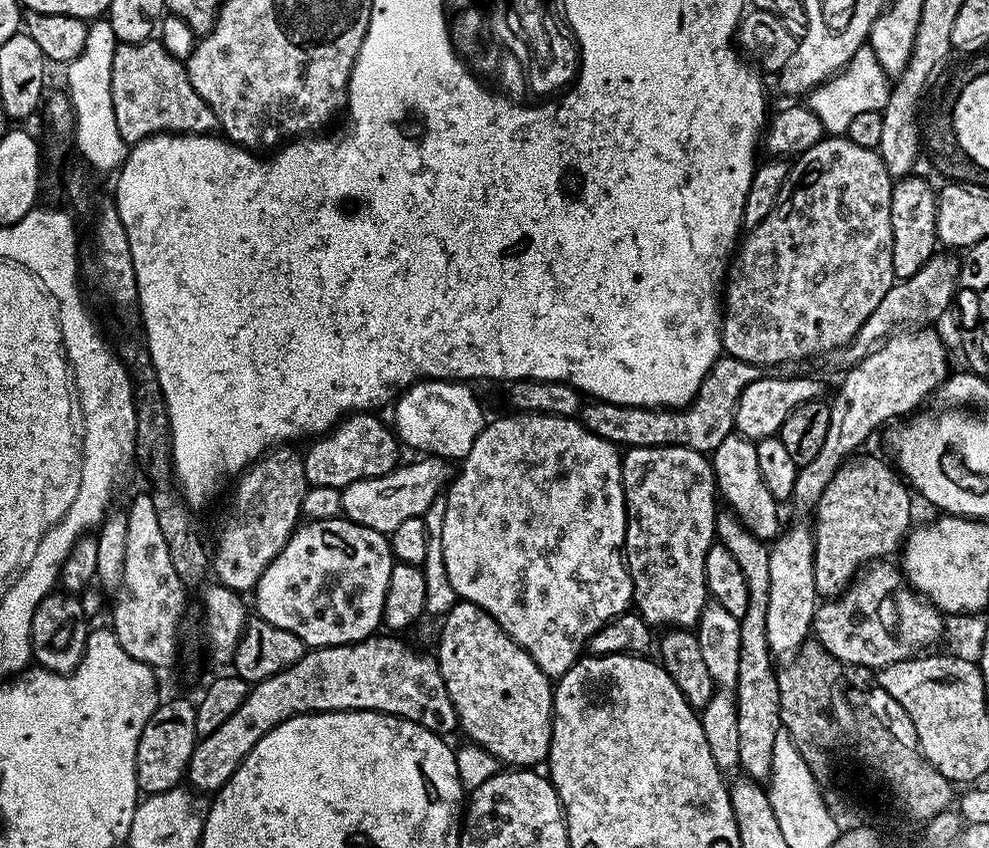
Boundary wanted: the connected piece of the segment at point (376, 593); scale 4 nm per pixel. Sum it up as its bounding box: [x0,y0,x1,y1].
[254,518,393,649]

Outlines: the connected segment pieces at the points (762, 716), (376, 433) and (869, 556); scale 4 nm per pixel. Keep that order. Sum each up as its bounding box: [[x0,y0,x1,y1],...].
[[715,510,780,781],[303,414,402,488],[810,455,914,598]]

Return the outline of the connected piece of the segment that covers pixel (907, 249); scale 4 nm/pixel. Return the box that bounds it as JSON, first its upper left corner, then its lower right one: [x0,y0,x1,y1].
[890,174,937,280]

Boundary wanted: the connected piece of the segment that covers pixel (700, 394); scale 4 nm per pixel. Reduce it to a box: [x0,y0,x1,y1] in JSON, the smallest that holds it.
[578,354,762,454]

